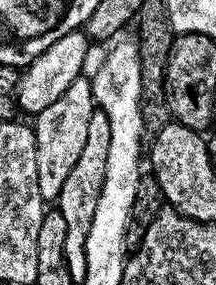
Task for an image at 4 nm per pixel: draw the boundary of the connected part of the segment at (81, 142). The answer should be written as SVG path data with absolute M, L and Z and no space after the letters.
M82 75L74 79L71 87L51 103L43 112L36 114L31 128L35 135L37 150L35 151L35 167L39 171L39 195L46 203L56 202L63 191L63 182L67 175L79 163L79 154L87 144L87 126L91 124L91 115L95 111L93 103L93 82Z

